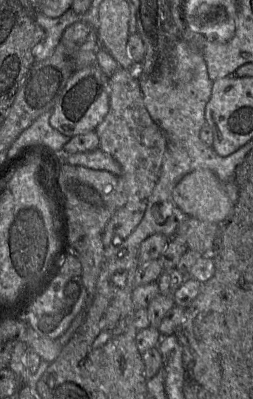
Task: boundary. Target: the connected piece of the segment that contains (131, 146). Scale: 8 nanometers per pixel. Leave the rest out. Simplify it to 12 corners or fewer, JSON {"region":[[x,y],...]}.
{"region":[[135,73],[109,76],[94,129],[127,196],[102,233],[106,258],[141,222],[167,148]]}

